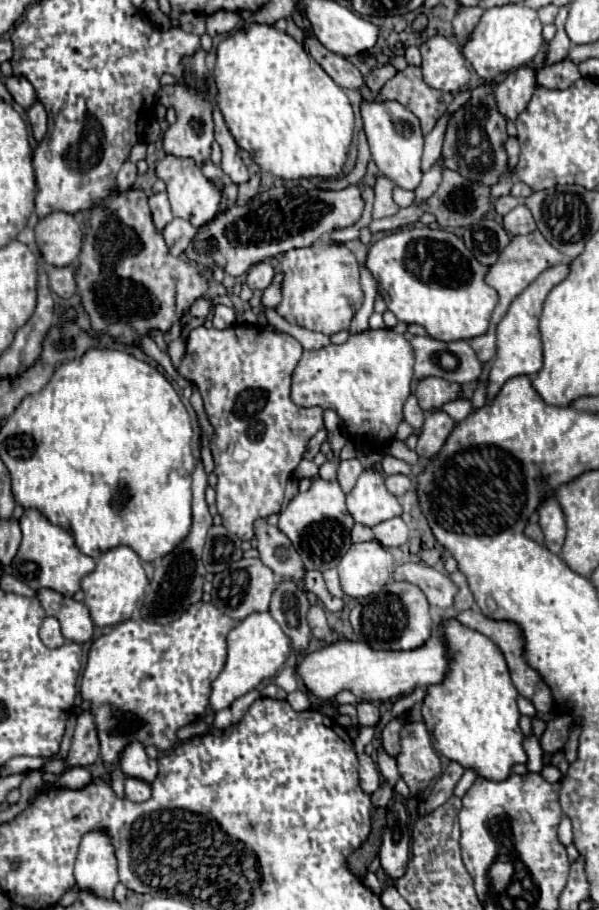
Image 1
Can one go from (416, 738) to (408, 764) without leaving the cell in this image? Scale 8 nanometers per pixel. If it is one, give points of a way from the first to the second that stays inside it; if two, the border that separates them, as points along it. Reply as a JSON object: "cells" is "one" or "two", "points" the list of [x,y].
{"cells":"one","points":[[408,751]]}

